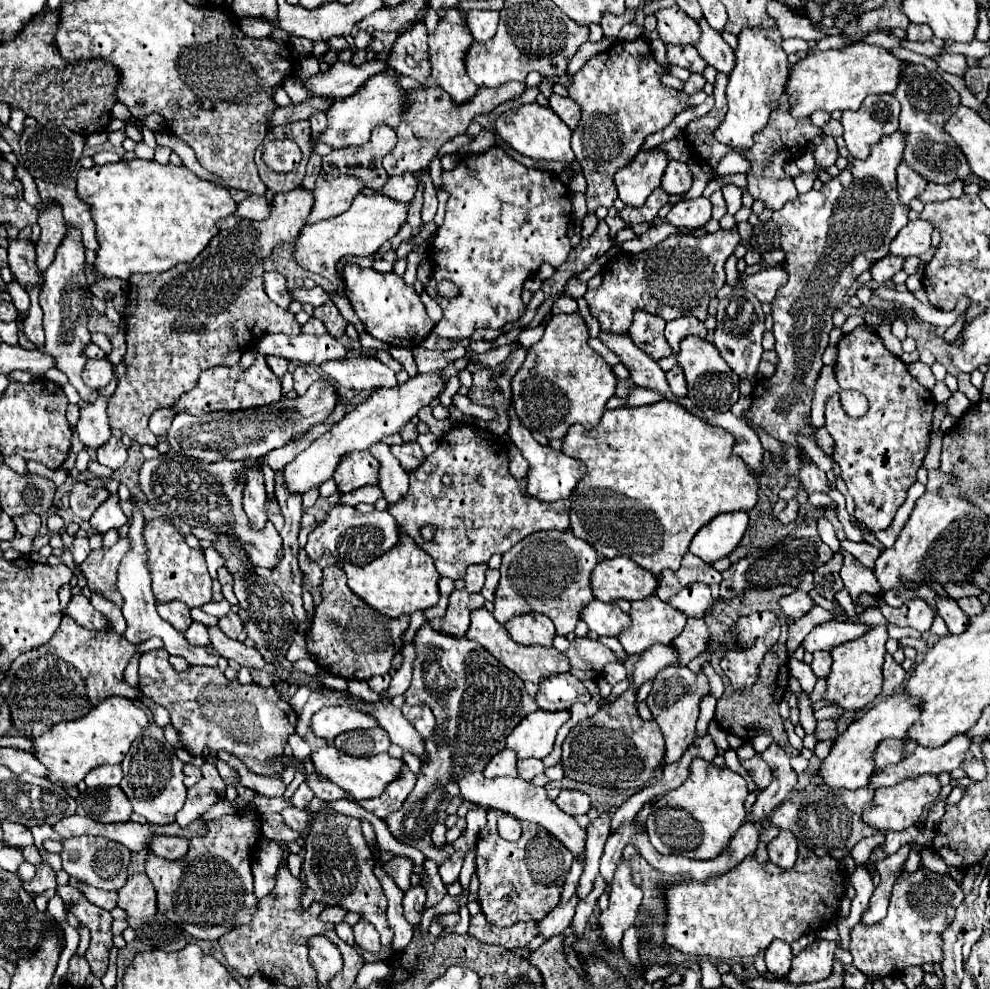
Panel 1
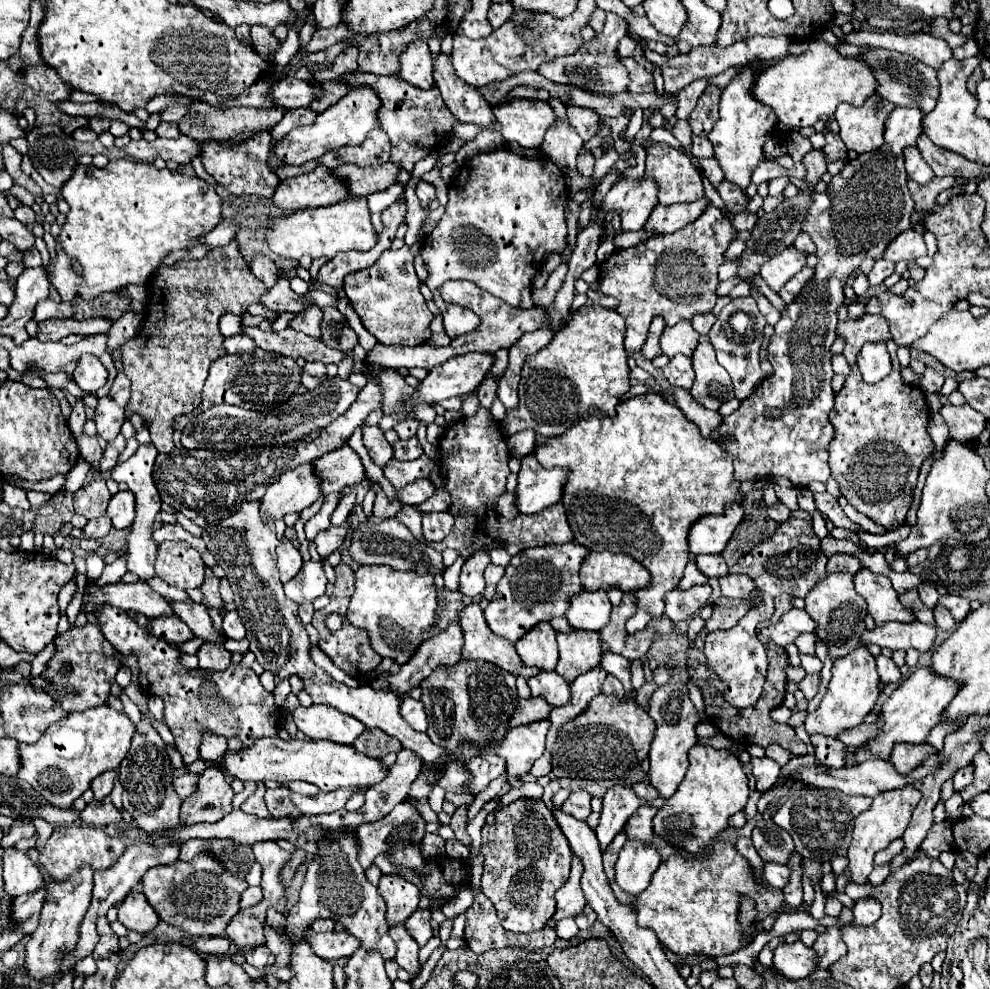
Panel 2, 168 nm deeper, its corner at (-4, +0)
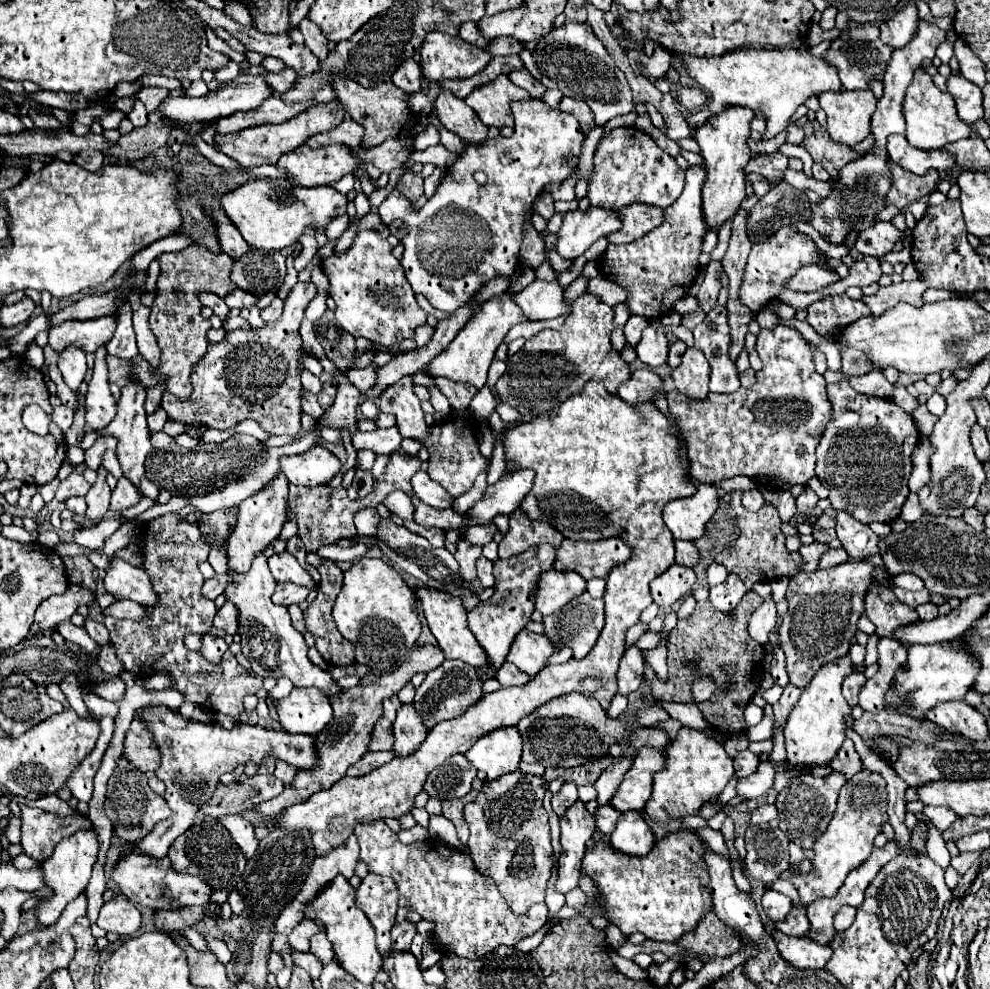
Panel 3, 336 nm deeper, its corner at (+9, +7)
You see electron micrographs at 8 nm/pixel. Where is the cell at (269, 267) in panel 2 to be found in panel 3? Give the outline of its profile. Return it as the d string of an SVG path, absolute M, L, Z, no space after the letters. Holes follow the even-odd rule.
M220 211L212 213L216 217L216 227L218 227L218 237L220 237L220 243L222 243L222 251L226 255L230 255L232 259L238 259L242 257L244 253L250 251L250 245L246 245L246 241L240 237L238 229L234 229L234 223L226 217L226 213L222 215Z

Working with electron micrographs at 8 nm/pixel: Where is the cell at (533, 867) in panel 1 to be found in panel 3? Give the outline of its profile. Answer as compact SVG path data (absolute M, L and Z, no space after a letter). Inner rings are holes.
M520 771L486 781L478 797L464 807L470 827L468 849L476 871L496 881L498 891L510 905L512 913L526 913L546 897L546 883L554 869L554 849L550 843L548 813L542 807L546 781Z

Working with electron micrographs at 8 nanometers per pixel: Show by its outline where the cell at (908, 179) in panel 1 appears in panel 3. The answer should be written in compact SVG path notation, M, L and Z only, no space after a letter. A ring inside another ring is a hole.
M890 135L888 137L888 155L890 159L916 173L916 175L924 175L928 169L938 169L938 171L946 171L954 167L954 157L950 153L946 153L944 149L938 151L922 151L922 149L914 149L904 135Z

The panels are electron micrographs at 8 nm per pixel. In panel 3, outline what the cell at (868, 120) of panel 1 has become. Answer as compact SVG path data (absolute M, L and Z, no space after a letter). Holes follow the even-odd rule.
M826 91L818 99L828 115L826 131L836 143L856 145L870 135L870 117L878 103L872 91Z

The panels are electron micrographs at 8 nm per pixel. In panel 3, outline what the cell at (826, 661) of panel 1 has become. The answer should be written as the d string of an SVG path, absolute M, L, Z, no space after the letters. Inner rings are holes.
M788 683L788 685L784 687L784 693L782 693L782 697L778 699L778 703L772 705L772 707L774 707L774 729L786 721L788 713L790 713L792 707L796 705L796 701L800 699L800 693L802 693L802 691L800 691L796 685L790 685L790 683Z

